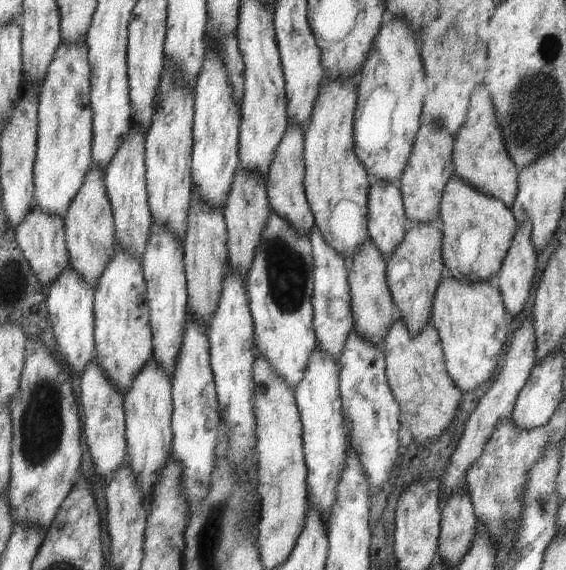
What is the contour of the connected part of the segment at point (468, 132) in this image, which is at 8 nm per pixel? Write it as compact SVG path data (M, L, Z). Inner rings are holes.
M482 83L474 89L466 124L462 125L455 137L453 164L458 177L470 181L470 185L474 185L477 190L503 201L511 210L513 209L520 187L520 169L509 156L492 94L488 86Z

